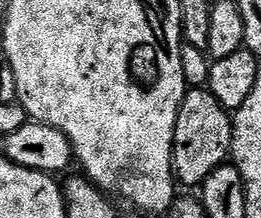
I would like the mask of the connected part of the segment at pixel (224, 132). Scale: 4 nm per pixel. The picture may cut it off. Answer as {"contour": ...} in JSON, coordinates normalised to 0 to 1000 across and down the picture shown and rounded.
{"contour":[[[736,399],[701,459],[670,587],[670,775],[690,849],[774,853],[885,716],[893,532],[789,399]]]}

